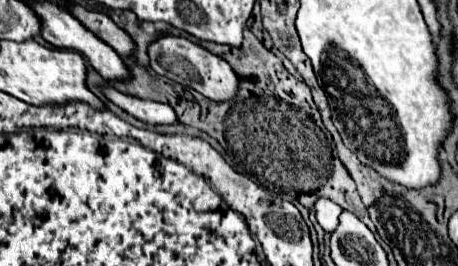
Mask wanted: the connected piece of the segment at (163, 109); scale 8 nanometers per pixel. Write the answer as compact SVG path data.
M110 85L102 87L102 93L106 95L108 101L112 101L114 105L118 105L120 109L124 109L126 113L130 113L132 117L136 117L144 123L150 123L150 125L174 125L174 123L178 123L174 109L166 103L124 95Z

